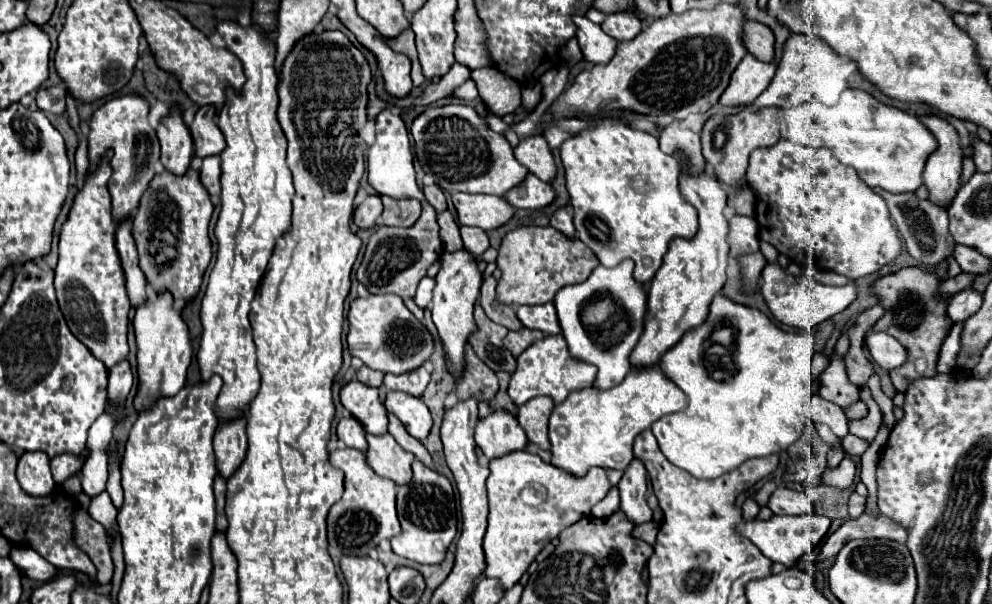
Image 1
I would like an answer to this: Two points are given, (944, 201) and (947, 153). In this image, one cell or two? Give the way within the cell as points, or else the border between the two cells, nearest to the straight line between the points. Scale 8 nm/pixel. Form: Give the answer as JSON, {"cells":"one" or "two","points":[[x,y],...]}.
{"cells":"one","points":[[936,180]]}

